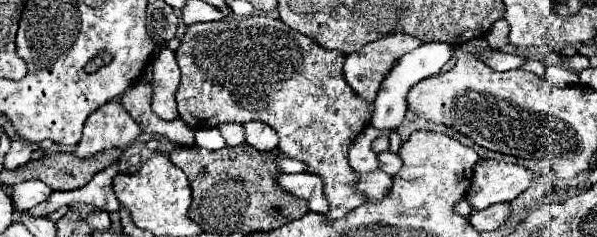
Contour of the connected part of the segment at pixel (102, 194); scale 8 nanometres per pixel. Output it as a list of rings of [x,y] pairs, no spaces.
[[[118,163],[116,165],[110,165],[108,169],[96,173],[96,177],[76,189],[76,191],[52,191],[52,195],[38,207],[30,209],[32,215],[38,215],[38,217],[48,217],[48,213],[56,211],[58,207],[62,205],[78,205],[78,203],[86,203],[86,205],[92,205],[94,209],[100,209],[100,211],[118,211],[120,209],[120,203],[116,201],[116,195],[112,191],[112,177],[118,173]]]

